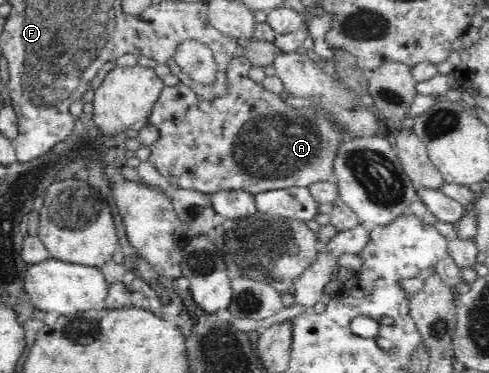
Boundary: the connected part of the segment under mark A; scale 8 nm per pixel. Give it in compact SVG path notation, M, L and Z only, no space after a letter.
M243 55L242 57L236 57L232 60L232 64L228 66L228 79L230 79L230 94L224 96L224 98L214 98L214 100L198 100L196 93L188 88L185 84L182 84L181 81L174 86L165 86L158 98L156 104L151 110L151 115L148 118L154 127L156 127L160 136L150 146L151 154L149 156L149 161L162 173L162 176L166 177L170 183L172 183L172 188L175 189L192 189L197 190L203 193L210 194L211 196L220 192L220 190L230 190L238 191L242 190L248 192L252 195L258 193L266 192L267 190L278 190L283 188L290 187L308 187L313 182L318 182L321 180L335 180L336 173L334 173L334 160L338 156L339 151L342 149L342 146L345 144L346 140L349 139L342 126L338 122L332 119L332 115L324 109L315 108L315 106L306 105L305 107L294 108L290 106L288 102L279 94L275 94L270 90L264 88L264 84L259 82L256 75L251 73L252 64L251 62Z

